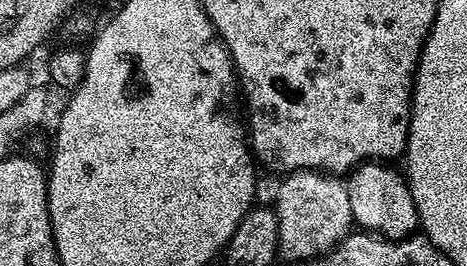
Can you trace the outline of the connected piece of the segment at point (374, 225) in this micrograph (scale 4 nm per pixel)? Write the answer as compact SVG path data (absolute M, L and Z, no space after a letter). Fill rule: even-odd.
M367 161L349 174L346 190L352 202L352 215L359 230L373 233L387 241L404 241L419 232L416 203L412 203L412 191L405 176L386 163Z

